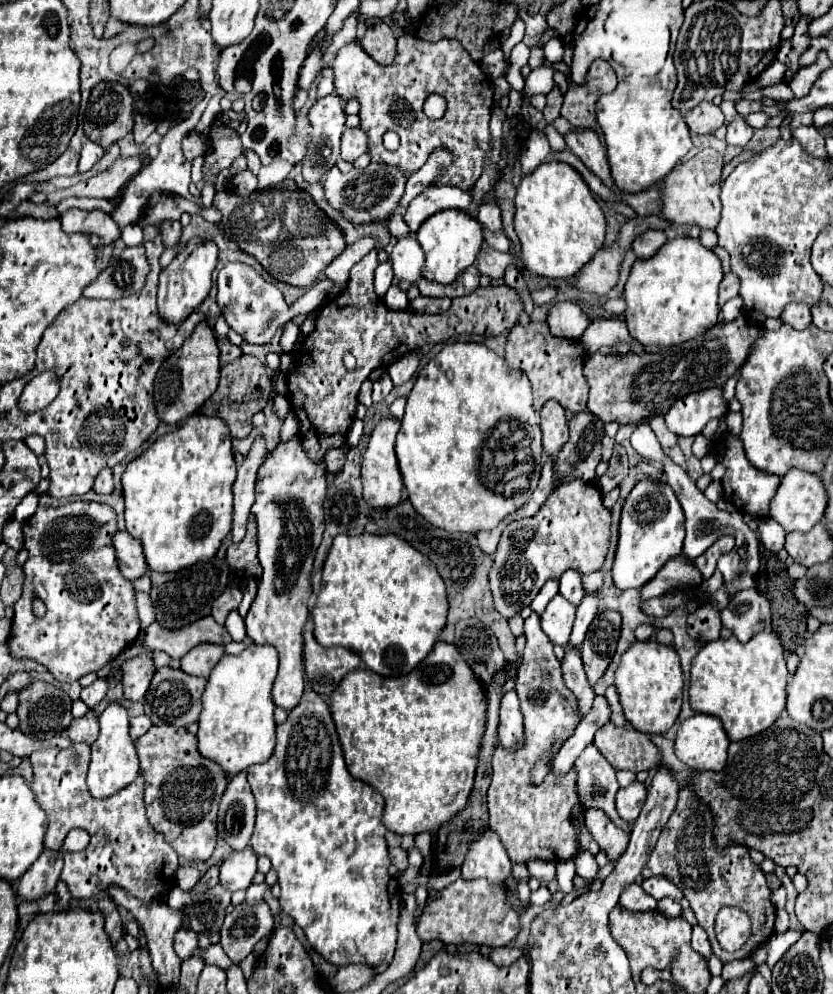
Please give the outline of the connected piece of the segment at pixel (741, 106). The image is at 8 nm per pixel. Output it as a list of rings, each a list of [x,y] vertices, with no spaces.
[[[740,98],[738,102],[736,102],[736,112],[740,114],[740,116],[746,116],[746,114],[750,114],[750,112],[760,112],[762,110],[762,102],[760,100],[746,100],[746,98]]]

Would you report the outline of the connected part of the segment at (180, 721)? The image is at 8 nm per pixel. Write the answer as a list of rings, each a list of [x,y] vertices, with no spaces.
[[[164,666],[154,674],[154,678],[150,682],[150,688],[144,696],[144,712],[146,712],[146,716],[150,716],[154,726],[170,724],[176,728],[184,728],[190,722],[196,722],[200,716],[200,710],[202,710],[200,698],[202,698],[204,686],[206,686],[206,678],[190,676],[190,674],[184,674],[182,670],[172,670],[172,668]]]

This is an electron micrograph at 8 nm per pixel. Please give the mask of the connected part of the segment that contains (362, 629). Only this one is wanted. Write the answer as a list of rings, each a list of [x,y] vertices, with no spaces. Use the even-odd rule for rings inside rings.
[[[360,534],[360,536],[336,536],[326,556],[322,570],[322,586],[312,608],[314,636],[322,646],[344,646],[356,652],[362,662],[380,676],[406,676],[418,660],[430,654],[430,648],[438,640],[438,634],[446,626],[448,602],[446,586],[434,564],[406,540],[386,534]]]

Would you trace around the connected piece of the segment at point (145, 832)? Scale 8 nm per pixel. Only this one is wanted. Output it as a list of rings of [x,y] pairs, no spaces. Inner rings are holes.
[[[72,744],[68,750],[60,748],[44,748],[30,754],[32,770],[34,770],[34,782],[32,792],[36,794],[36,802],[40,808],[48,812],[48,832],[44,844],[50,850],[62,852],[64,858],[64,870],[62,880],[66,882],[72,898],[92,898],[100,894],[102,890],[108,890],[110,886],[118,886],[122,890],[128,890],[132,896],[136,896],[142,902],[154,902],[162,900],[168,890],[174,886],[174,872],[178,866],[178,854],[164,842],[162,834],[156,834],[154,828],[146,820],[144,800],[142,800],[142,776],[128,788],[120,790],[116,796],[110,796],[106,800],[94,800],[86,788],[86,770],[90,762],[90,746],[86,744]],[[72,828],[84,828],[90,834],[90,844],[82,852],[66,852],[62,850],[64,838]]]

